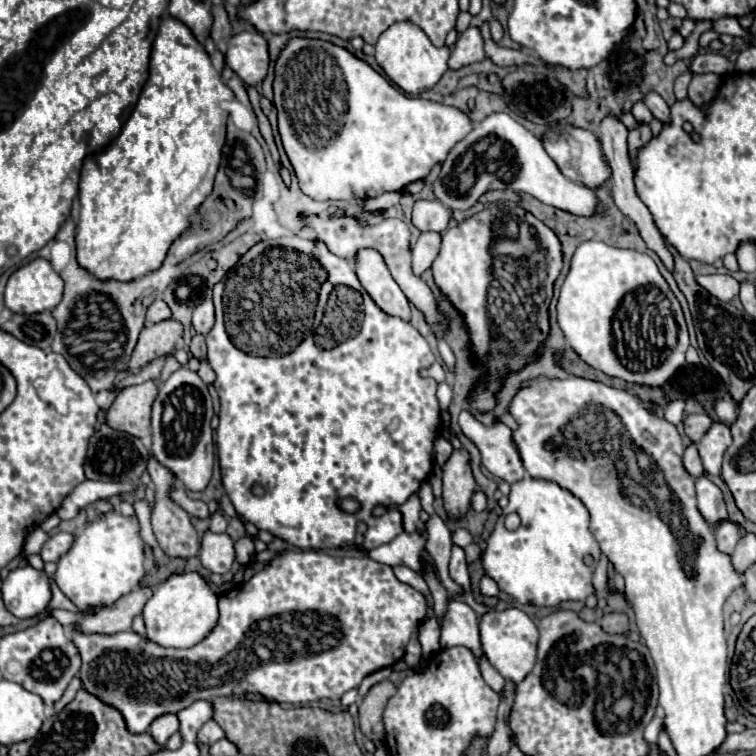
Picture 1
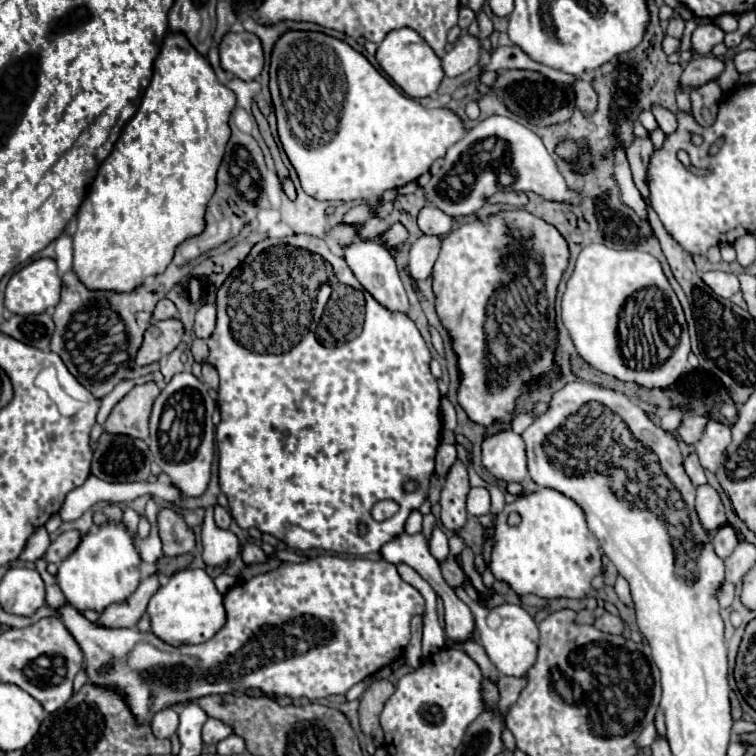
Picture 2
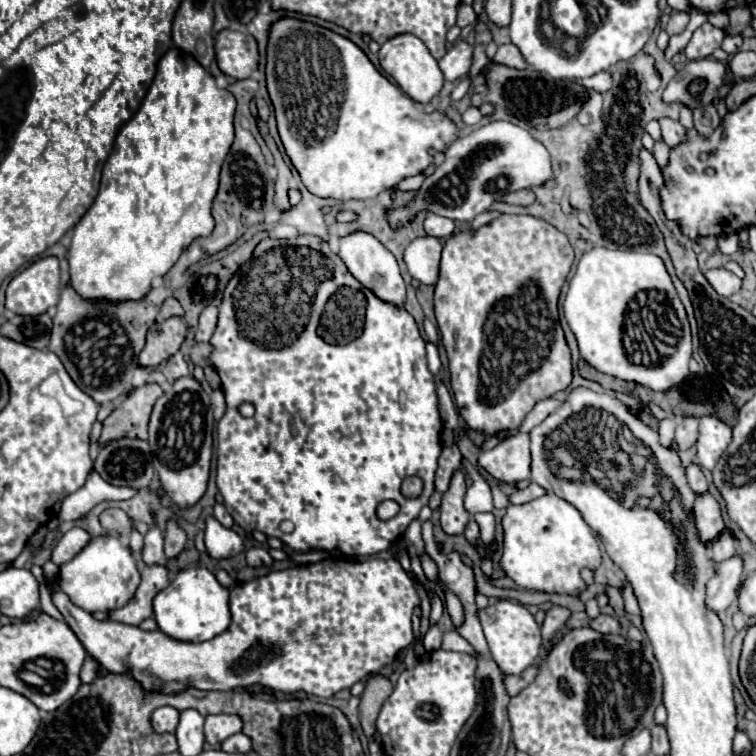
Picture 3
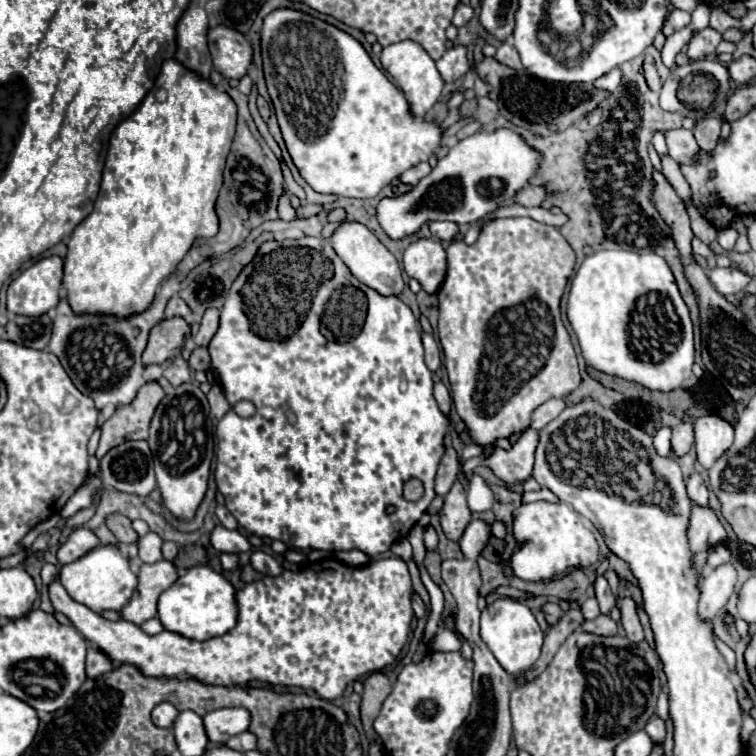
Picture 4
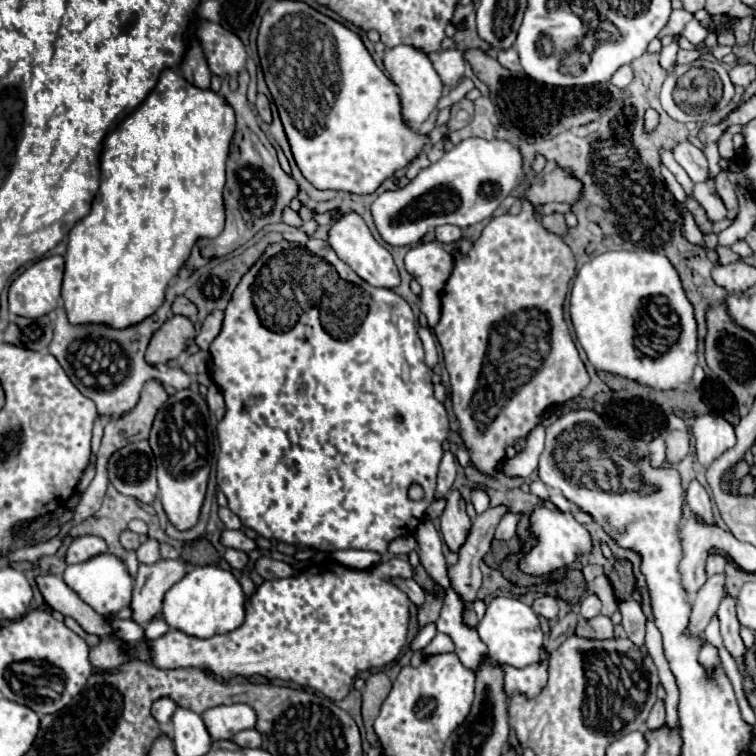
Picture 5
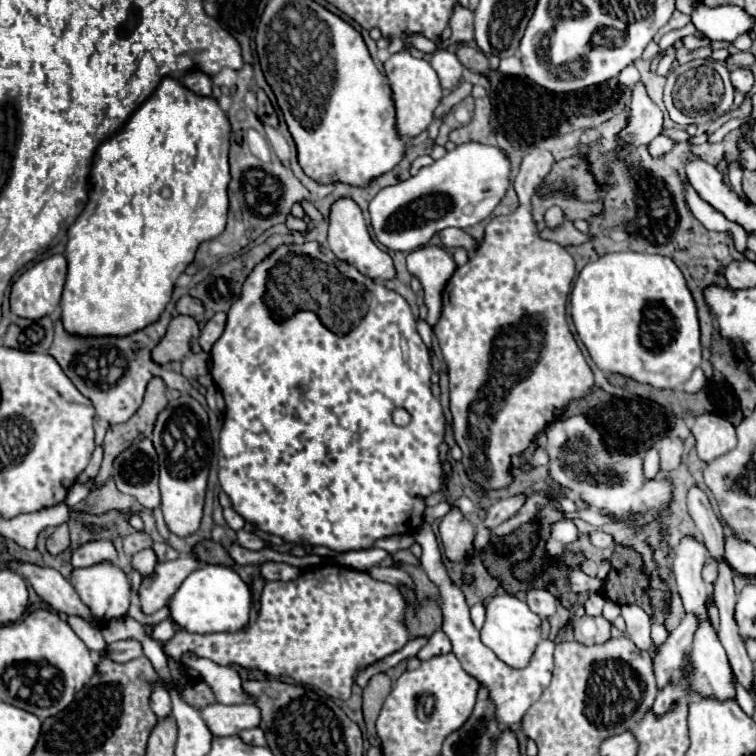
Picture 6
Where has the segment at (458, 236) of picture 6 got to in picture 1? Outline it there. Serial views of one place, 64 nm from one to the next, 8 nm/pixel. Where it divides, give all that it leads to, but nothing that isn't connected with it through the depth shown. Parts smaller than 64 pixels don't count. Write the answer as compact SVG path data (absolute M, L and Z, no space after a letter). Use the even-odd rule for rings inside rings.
M416 200L412 208L412 224L420 232L444 232L450 222L450 210L440 200Z

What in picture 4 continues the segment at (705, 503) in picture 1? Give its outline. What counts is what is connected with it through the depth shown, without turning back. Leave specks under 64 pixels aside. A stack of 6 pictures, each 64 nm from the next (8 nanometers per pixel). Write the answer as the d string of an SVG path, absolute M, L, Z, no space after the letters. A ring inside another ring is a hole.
M692 506L688 540L698 570L704 568L706 554L712 546L716 546L718 542L728 542L728 534L710 506Z

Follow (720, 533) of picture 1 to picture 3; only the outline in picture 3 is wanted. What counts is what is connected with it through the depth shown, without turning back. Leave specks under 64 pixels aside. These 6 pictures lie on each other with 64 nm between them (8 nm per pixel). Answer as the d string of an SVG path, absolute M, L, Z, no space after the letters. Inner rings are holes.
M724 530L716 540L710 542L710 558L716 562L724 562L732 558L734 552L736 552L736 538L728 530Z

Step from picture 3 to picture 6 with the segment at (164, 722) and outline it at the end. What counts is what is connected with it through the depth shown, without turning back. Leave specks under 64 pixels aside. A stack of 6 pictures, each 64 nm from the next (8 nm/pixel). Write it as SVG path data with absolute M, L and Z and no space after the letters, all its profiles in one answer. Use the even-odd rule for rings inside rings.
M156 686L154 692L152 692L152 698L150 698L150 704L152 704L152 710L154 714L162 720L162 718L168 718L170 712L172 712L172 704L170 704L170 694L166 688L162 686Z

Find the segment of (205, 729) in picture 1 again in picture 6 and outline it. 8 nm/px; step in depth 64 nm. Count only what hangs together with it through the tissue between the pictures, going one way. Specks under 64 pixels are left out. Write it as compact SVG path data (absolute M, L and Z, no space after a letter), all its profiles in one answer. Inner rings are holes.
M210 704L200 714L214 736L234 736L244 728L256 728L260 724L260 710L254 704Z

